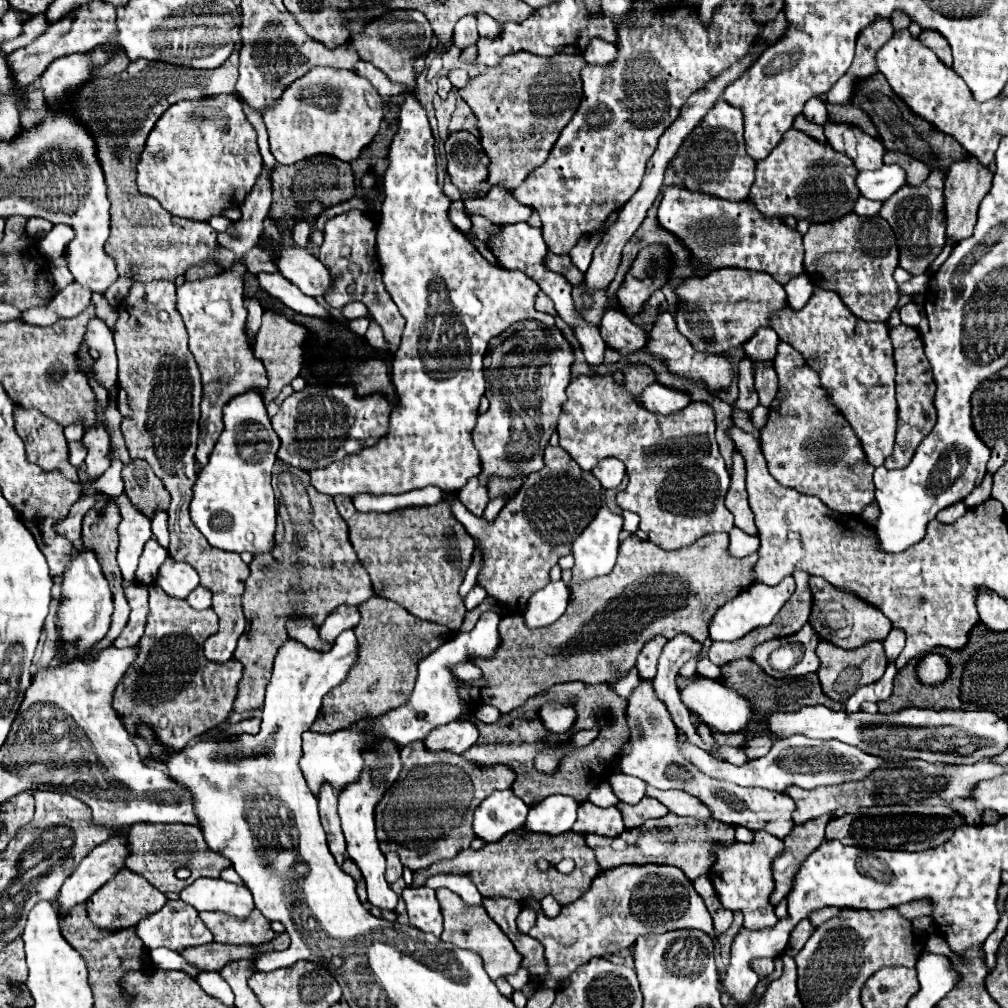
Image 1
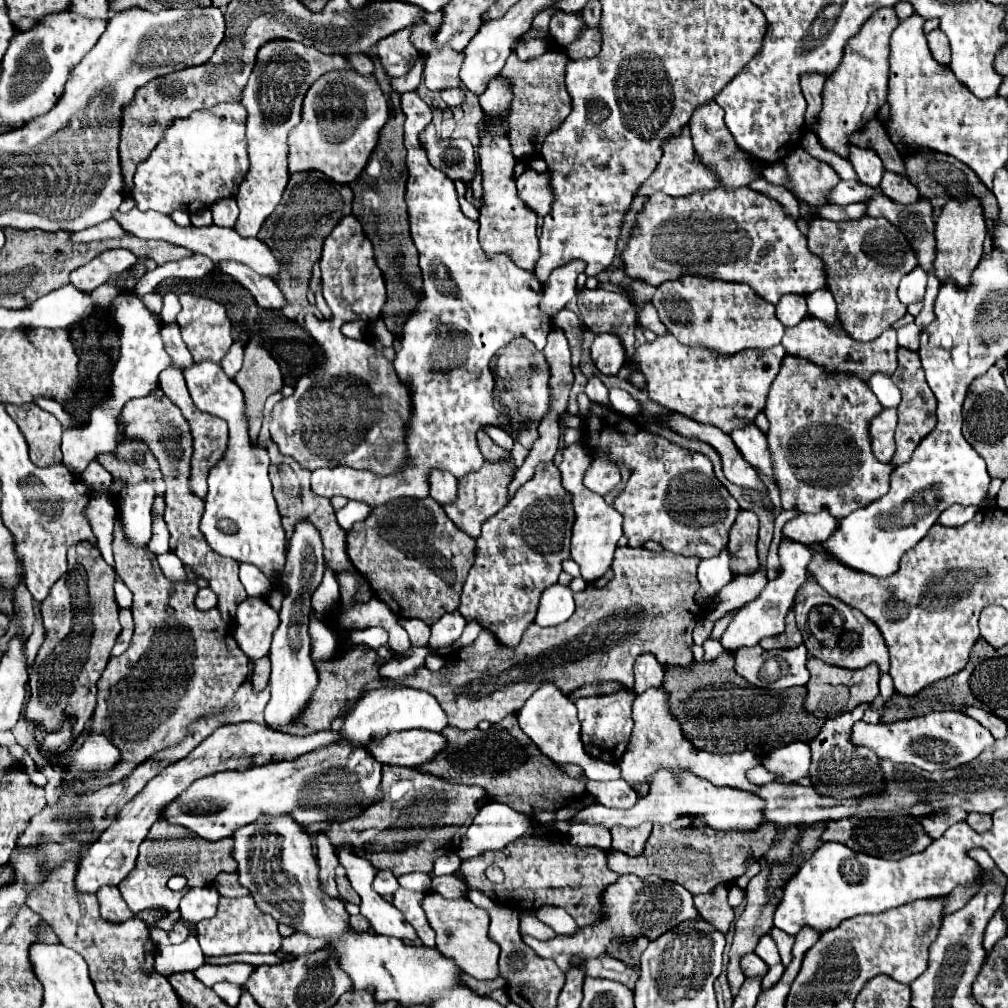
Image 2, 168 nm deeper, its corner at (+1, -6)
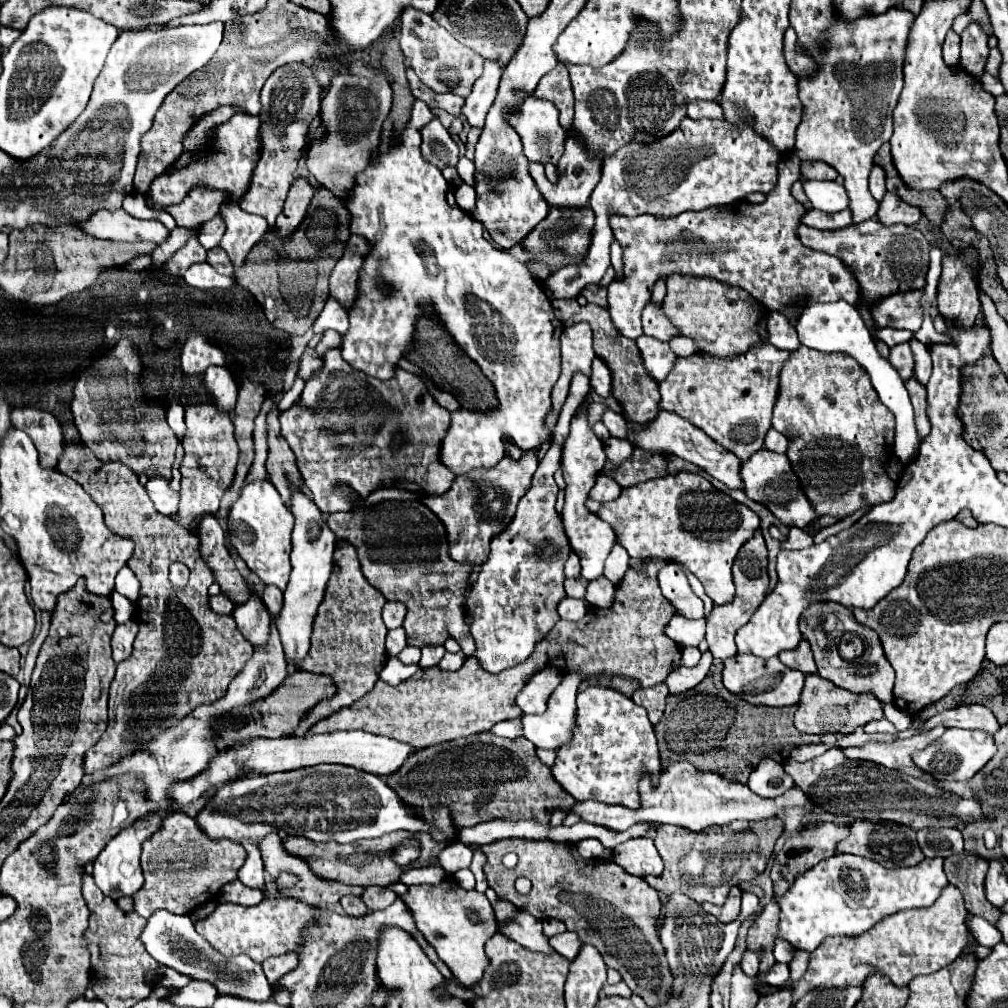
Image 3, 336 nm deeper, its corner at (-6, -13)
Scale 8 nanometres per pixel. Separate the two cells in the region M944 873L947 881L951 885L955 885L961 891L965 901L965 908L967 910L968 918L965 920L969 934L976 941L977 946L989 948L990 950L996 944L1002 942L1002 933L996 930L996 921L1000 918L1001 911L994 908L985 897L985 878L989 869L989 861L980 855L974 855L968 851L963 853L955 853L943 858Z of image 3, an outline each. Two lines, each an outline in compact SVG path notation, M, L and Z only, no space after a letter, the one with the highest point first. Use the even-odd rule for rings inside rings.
M968 851L943 858L947 881L961 891L967 914L982 917L992 925L1000 918L1001 911L994 908L985 897L985 878L989 861Z
M968 915L965 924L969 934L976 941L977 946L986 947L991 950L996 944L1002 942L1002 933L996 930L995 925L992 925L982 917Z

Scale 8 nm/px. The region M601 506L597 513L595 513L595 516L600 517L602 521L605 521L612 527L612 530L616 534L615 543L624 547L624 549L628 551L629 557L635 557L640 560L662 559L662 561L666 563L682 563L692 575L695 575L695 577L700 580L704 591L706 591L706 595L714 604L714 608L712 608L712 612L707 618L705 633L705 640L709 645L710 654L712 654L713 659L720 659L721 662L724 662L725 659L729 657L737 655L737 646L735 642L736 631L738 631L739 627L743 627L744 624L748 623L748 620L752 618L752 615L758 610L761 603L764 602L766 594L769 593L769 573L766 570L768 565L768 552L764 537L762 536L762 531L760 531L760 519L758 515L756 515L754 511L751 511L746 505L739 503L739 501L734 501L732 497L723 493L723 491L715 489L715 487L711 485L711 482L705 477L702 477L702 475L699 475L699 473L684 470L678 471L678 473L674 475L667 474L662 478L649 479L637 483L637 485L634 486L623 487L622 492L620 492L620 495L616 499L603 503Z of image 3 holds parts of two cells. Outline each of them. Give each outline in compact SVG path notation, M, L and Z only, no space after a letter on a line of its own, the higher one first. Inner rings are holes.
M678 471L674 475L649 479L637 485L623 487L620 495L610 502L603 503L595 516L612 527L616 534L615 543L628 551L629 557L640 560L662 559L666 563L682 563L692 575L700 580L706 595L714 606L726 605L735 596L732 566L739 549L760 530L760 519L746 505L734 501L732 497L715 489L699 473Z
M757 530L751 539L748 539L736 554L732 566L732 578L735 585L734 599L726 605L714 606L707 618L705 640L709 645L710 654L713 659L720 659L724 662L729 657L737 655L735 633L739 627L743 627L758 610L768 594L769 573L766 570L768 565L767 546L762 536L762 531Z

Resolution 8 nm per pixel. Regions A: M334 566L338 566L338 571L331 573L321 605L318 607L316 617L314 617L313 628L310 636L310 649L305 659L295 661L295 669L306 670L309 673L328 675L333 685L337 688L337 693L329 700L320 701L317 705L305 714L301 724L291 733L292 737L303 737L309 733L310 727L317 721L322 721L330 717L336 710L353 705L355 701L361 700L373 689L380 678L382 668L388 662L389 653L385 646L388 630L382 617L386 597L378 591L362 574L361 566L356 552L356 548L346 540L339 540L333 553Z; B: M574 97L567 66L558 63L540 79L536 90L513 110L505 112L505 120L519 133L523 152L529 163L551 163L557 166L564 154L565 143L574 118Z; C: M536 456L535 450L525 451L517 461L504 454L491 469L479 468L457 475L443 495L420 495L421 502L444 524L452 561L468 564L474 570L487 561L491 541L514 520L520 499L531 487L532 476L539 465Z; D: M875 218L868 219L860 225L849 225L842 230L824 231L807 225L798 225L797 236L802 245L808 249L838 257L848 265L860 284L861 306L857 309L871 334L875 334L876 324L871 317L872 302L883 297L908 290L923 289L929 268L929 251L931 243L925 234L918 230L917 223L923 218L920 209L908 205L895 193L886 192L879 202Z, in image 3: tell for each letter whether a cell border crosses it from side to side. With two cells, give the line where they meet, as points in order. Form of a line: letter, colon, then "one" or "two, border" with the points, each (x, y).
A: one
B: two, border (533, 93), (535, 96), (549, 100), (555, 106), (558, 110), (560, 124), (568, 131)
C: one
D: two, border (876, 216), (883, 224), (899, 223), (914, 226)

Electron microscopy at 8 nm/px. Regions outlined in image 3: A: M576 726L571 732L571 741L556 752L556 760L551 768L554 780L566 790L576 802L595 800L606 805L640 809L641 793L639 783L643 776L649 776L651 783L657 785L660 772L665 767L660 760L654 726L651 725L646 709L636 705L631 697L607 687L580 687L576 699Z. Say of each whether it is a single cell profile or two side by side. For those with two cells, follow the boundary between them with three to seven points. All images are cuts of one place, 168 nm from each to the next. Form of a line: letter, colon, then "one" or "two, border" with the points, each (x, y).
A: one

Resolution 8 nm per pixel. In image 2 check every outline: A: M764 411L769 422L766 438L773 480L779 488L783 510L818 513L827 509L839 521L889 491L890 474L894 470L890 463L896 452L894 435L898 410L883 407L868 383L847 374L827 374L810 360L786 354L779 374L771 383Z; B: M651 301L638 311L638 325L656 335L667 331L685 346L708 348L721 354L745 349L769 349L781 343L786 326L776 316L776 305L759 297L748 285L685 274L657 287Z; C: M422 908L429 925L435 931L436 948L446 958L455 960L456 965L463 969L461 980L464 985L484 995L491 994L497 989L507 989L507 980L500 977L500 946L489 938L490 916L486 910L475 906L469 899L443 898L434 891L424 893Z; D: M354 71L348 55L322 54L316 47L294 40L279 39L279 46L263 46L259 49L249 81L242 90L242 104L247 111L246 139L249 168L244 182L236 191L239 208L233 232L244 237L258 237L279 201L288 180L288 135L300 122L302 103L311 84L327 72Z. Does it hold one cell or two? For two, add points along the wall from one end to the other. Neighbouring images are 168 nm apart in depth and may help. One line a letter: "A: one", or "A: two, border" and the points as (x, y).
A: two, border (884, 407), (868, 422), (868, 433), (870, 435), (872, 453), (880, 461), (889, 464)
B: two, border (651, 301), (661, 323), (667, 330)
C: two, border (463, 973), (466, 972), (476, 979), (499, 977)
D: one

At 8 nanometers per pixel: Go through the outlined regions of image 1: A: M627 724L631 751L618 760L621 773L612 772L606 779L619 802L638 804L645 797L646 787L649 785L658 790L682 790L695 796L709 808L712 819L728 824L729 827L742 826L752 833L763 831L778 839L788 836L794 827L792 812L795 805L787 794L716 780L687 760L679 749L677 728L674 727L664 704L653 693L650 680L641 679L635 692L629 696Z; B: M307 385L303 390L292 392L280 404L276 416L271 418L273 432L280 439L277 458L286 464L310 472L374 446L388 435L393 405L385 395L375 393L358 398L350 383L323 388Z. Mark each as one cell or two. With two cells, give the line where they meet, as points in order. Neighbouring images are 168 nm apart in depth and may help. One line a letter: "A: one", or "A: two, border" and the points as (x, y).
A: two, border (621, 773), (628, 773), (638, 777), (647, 784)
B: one

